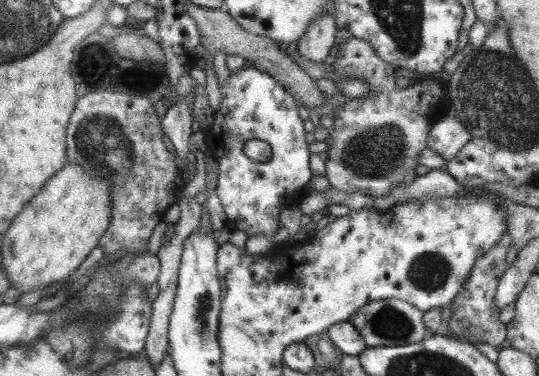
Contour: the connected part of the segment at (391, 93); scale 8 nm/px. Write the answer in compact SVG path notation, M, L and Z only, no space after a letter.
M346 28L335 30L336 55L330 65L336 76L350 75L358 81L367 83L369 92L363 97L355 97L350 102L336 106L328 117L329 136L323 142L327 145L323 159L325 165L324 178L330 183L330 188L345 193L360 193L366 198L385 197L398 186L398 183L410 183L416 180L414 168L418 165L418 157L426 147L428 129L432 128L432 109L442 99L442 89L434 79L413 80L406 89L396 89L394 85L394 64L386 63L370 44L354 37Z

